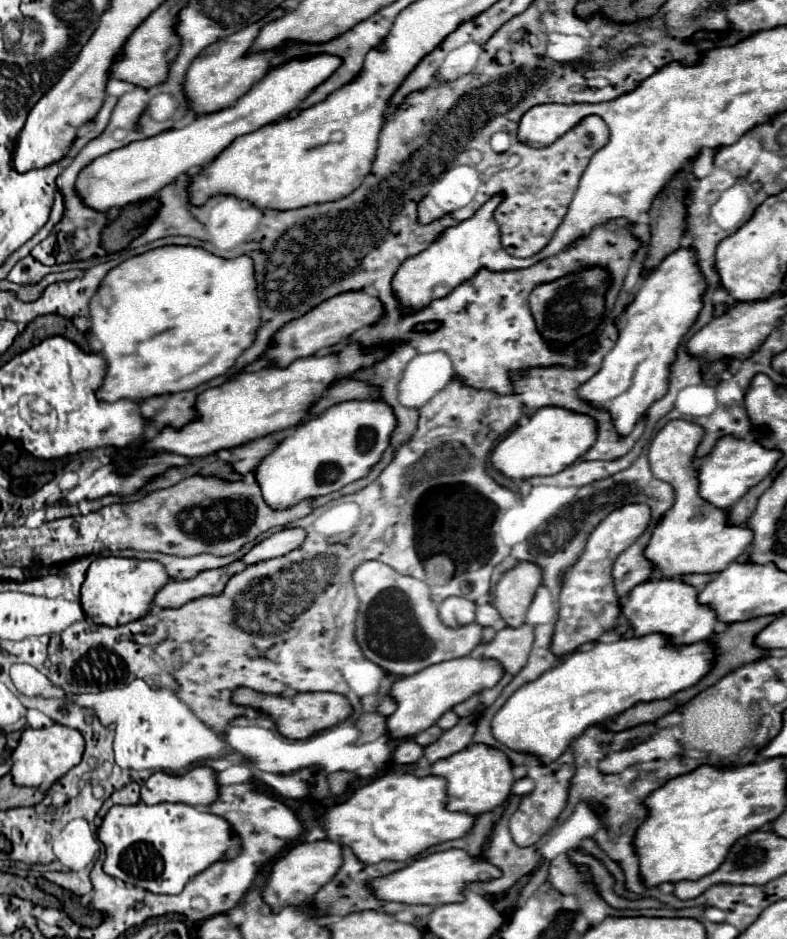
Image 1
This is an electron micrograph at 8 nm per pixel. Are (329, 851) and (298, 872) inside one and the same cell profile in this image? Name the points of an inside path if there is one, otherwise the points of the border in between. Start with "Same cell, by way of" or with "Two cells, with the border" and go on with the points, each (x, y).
Same cell, by way of (311, 860)

